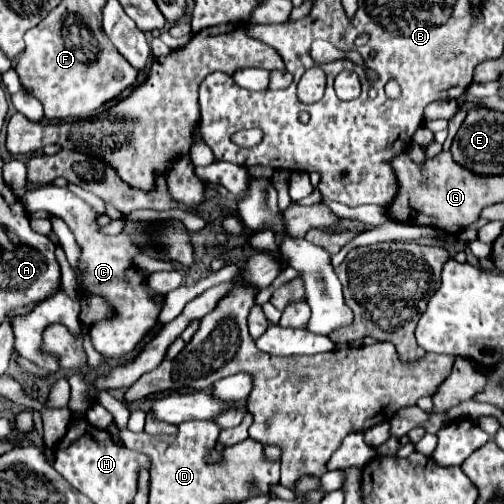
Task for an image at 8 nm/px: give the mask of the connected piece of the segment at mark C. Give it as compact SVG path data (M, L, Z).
M45 185L41 189L35 191L27 191L23 195L23 205L27 211L49 211L57 217L61 217L69 229L73 231L77 243L81 245L81 287L79 293L81 295L91 295L97 293L101 297L105 297L117 311L115 319L109 321L101 321L91 325L91 343L93 347L109 359L119 359L131 351L135 351L139 347L139 343L143 341L143 337L157 325L157 315L161 311L161 307L157 307L157 303L153 303L153 291L149 289L147 281L139 275L137 267L133 265L133 257L139 253L139 249L135 247L131 235L117 235L117 237L105 237L99 233L99 227L95 225L95 217L97 213L85 203L81 201L77 195L73 195L67 187L55 187L55 185Z

